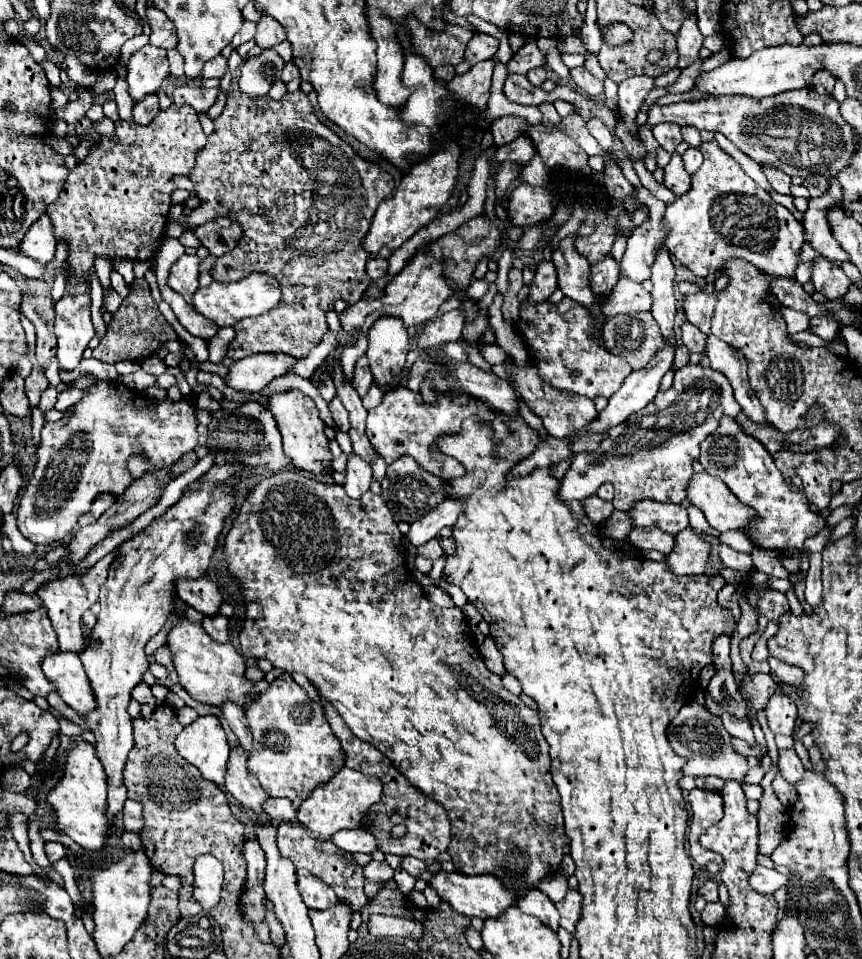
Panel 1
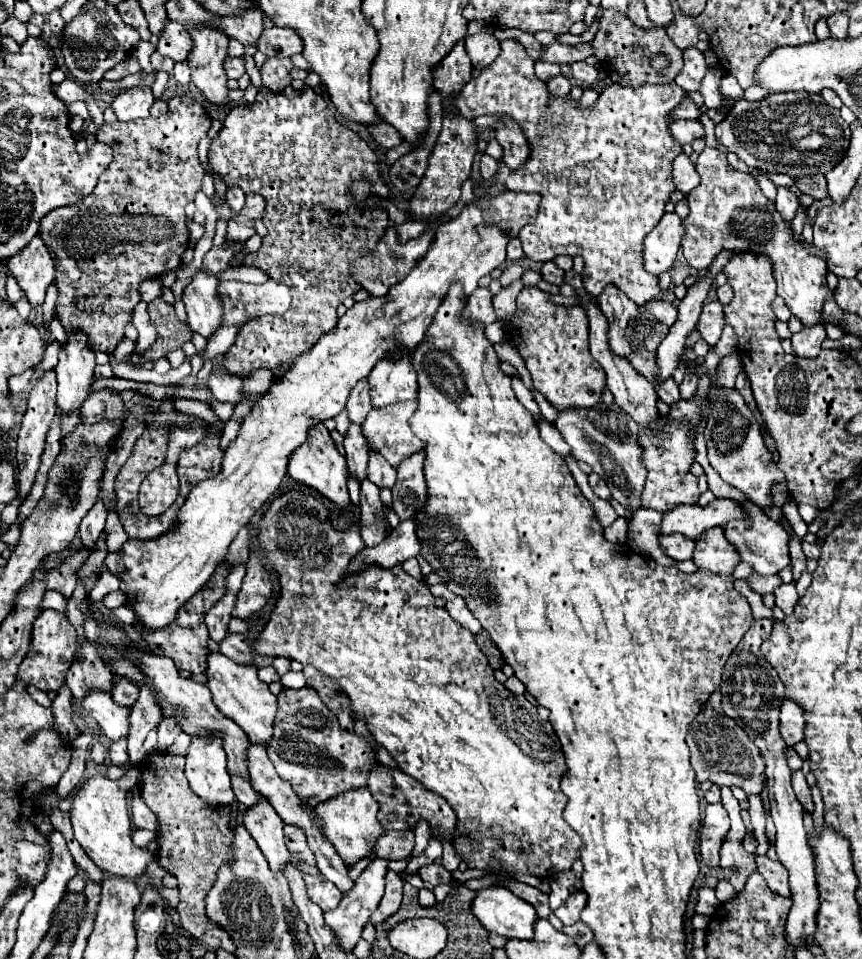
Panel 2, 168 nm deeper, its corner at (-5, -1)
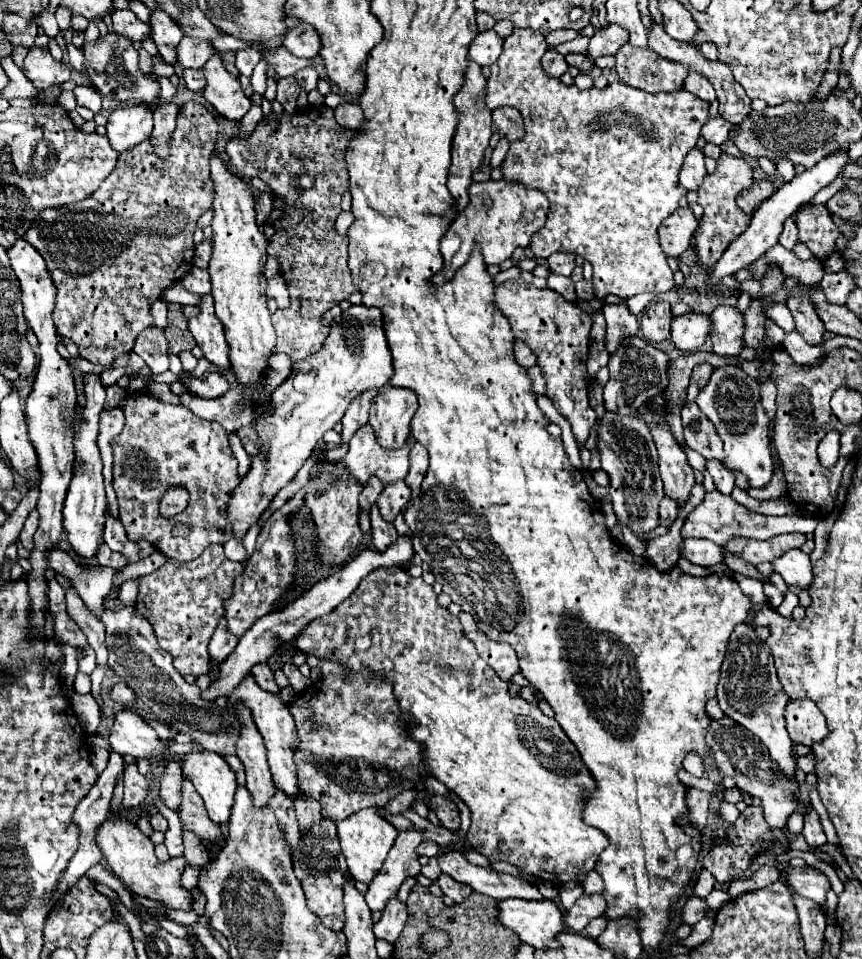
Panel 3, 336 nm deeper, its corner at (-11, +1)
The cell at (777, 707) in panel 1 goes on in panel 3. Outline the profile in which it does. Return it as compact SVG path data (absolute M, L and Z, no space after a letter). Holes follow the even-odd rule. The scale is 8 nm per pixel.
M810 699L790 701L786 705L784 719L794 745L800 743L800 745L812 747L812 743L818 743L828 735L824 715L816 707L816 703L812 703Z

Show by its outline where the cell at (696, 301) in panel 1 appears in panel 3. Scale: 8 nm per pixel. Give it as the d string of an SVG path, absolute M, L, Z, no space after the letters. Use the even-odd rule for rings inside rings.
M720 305L712 311L712 351L718 355L740 355L744 347L744 317L736 307Z

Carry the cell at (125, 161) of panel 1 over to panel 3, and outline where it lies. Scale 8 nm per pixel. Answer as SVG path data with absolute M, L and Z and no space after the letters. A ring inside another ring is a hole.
M188 101L182 105L178 119L176 119L176 131L172 133L170 139L170 157L166 161L158 159L152 151L150 141L146 139L144 143L140 143L138 147L134 147L132 151L126 151L118 157L118 165L112 171L112 175L108 175L102 183L102 187L92 193L88 199L80 201L80 203L72 203L68 207L52 207L52 209L44 209L40 211L40 215L36 215L32 227L24 233L24 241L32 243L32 247L44 257L46 267L50 271L50 277L56 285L56 307L54 307L54 323L56 329L62 337L72 339L78 345L78 353L82 359L88 359L92 363L100 363L100 365L112 365L120 355L130 353L134 347L136 337L152 325L152 315L150 315L150 305L154 301L158 301L164 293L164 289L168 289L170 285L178 283L180 279L184 279L184 275L188 275L188 271L192 269L192 259L194 259L194 243L192 243L192 235L196 229L196 221L202 213L206 213L212 207L212 181L210 181L210 169L208 169L208 157L214 151L214 143L216 143L216 133L218 133L218 123L216 119L210 115L210 111L206 107L202 107L196 101Z

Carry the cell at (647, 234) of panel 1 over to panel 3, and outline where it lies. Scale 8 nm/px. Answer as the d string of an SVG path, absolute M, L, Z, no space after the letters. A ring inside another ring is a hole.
M678 207L670 217L660 225L660 245L668 257L680 257L694 235L698 221L692 219L692 211L686 207Z

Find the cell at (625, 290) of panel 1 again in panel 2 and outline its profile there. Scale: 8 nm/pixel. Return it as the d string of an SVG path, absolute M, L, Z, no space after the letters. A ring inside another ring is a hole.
M654 299L654 301L648 301L644 307L644 311L652 313L658 321L662 321L664 325L672 325L676 321L676 313L674 313L674 305L670 301L664 301L664 299Z

